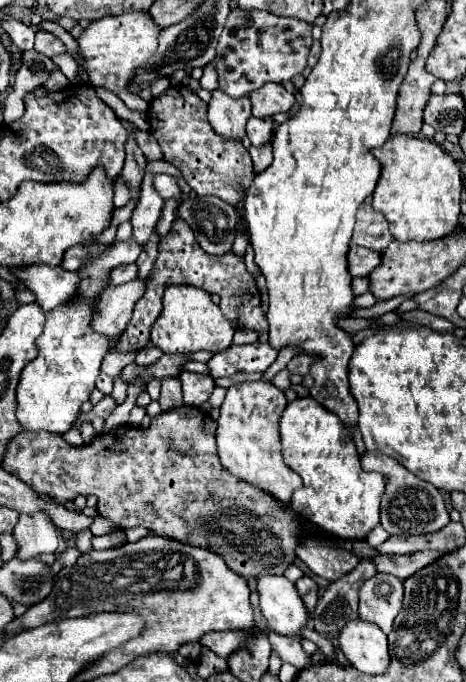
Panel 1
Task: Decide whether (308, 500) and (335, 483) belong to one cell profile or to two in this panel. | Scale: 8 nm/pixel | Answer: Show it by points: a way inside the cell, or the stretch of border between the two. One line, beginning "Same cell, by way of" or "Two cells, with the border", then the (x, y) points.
Same cell, by way of (321, 494)

